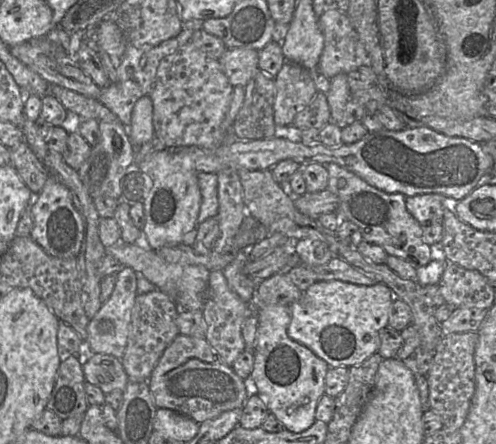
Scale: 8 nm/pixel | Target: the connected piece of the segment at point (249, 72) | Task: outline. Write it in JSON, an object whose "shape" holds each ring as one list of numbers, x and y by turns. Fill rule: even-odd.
{"shape":[[227,48,217,59,230,84,246,86,258,68,259,52,249,48]]}

